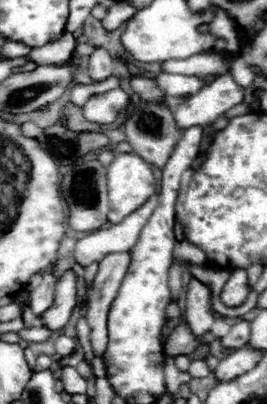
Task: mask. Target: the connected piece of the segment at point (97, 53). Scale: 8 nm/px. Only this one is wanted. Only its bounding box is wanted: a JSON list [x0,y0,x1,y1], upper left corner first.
[88,48,114,82]

